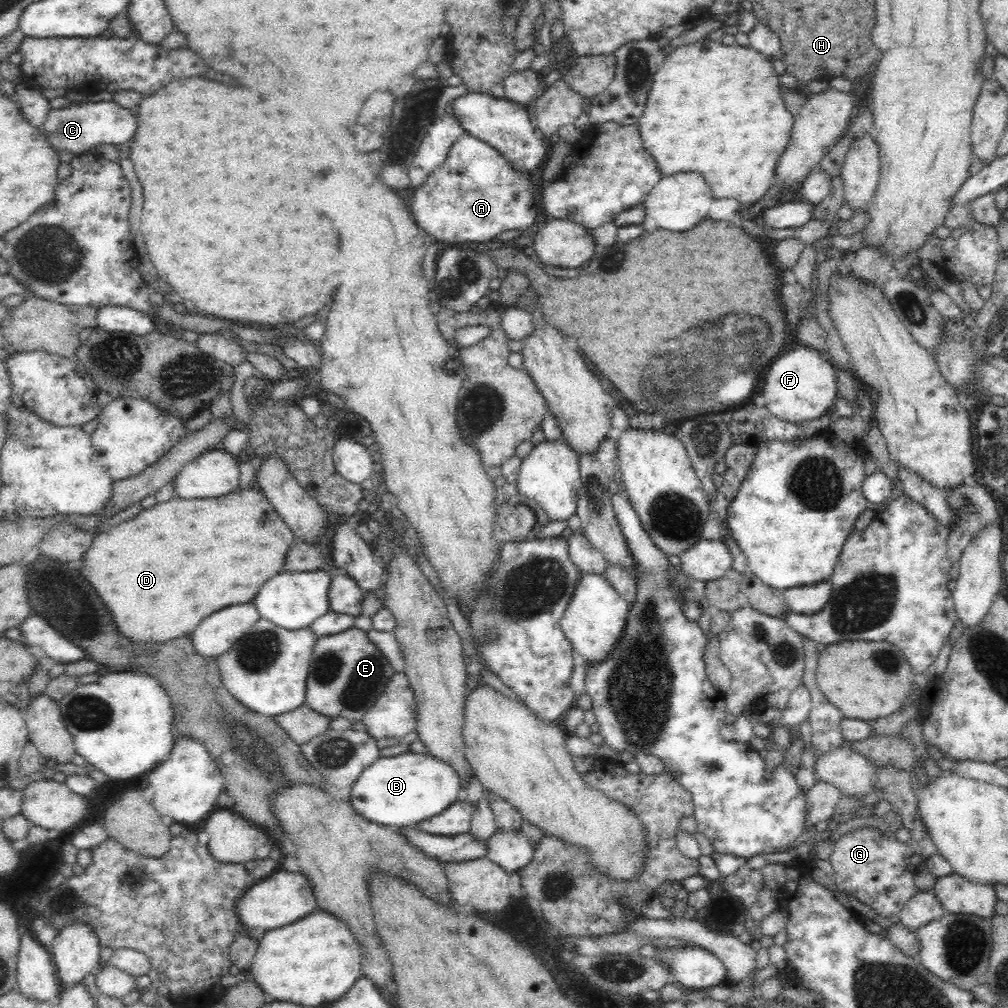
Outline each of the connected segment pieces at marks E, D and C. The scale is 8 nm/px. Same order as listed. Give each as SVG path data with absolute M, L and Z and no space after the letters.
M352 627L332 636L317 637L307 675L305 705L330 719L339 716L351 723L363 721L395 674L380 650L368 640L366 631Z
M252 486L215 499L180 499L180 497L173 496L166 502L156 503L149 508L142 508L130 520L123 521L116 526L110 527L106 532L96 535L90 548L86 550L76 567L80 570L82 577L96 588L100 600L112 612L116 628L118 628L118 632L122 632L122 636L126 636L128 640L138 642L138 644L166 644L166 642L176 640L178 637L190 636L201 620L221 608L226 608L233 604L253 602L260 584L264 584L268 578L272 578L276 573L283 570L286 552L295 538L295 534L278 516L278 513L268 502L264 493L261 494L259 491L253 490Z
M87 101L72 102L67 106L58 109L50 109L46 120L43 122L42 132L48 143L56 149L56 152L68 152L73 156L84 154L94 149L100 148L102 144L122 144L130 140L136 134L136 117L130 113L130 109L122 108L116 102L112 101Z

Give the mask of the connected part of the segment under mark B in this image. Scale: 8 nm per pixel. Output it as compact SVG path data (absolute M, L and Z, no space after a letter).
M405 753L378 757L362 771L351 787L352 808L366 820L389 828L410 827L440 814L456 802L461 781L452 766L428 753Z

